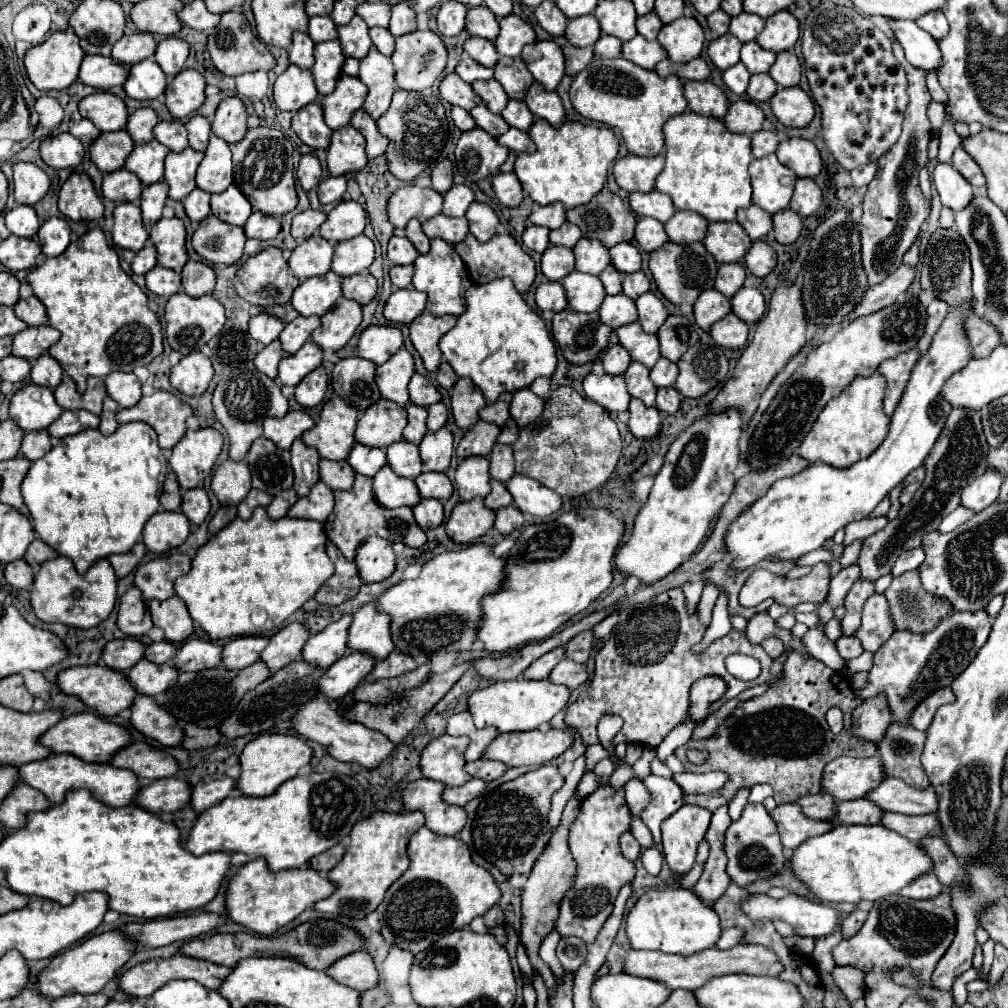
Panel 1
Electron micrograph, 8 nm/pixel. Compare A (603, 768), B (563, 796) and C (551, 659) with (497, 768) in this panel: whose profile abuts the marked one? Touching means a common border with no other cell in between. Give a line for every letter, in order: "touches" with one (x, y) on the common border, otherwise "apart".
A: apart
B: apart
C: apart

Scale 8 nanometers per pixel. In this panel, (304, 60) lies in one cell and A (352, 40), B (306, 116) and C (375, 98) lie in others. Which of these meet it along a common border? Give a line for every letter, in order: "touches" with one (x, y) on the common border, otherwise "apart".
A: apart
B: apart
C: apart

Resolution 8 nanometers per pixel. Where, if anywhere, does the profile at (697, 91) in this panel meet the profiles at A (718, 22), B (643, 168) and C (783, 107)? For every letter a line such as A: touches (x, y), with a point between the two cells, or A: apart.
A: apart
B: apart
C: apart

